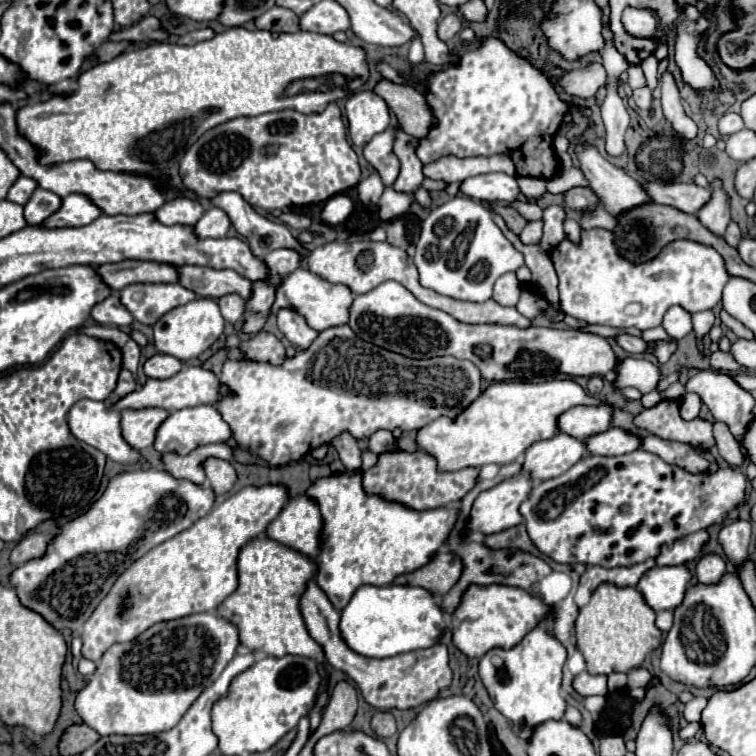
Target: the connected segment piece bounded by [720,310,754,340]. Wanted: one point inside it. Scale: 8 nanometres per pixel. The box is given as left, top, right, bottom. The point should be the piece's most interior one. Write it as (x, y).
(734, 325)

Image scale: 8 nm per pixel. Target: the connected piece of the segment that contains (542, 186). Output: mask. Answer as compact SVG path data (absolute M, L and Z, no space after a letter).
M523 176L518 177L517 180L521 192L532 202L540 200L546 194L546 180Z

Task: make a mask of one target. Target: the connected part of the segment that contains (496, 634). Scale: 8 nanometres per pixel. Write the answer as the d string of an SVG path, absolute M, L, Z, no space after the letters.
M472 584L472 588L464 590L464 596L458 608L454 610L458 628L452 630L452 644L468 658L480 658L484 656L484 652L496 646L498 648L516 646L524 638L524 634L528 634L548 614L550 608L522 588L504 588L504 584L490 586Z

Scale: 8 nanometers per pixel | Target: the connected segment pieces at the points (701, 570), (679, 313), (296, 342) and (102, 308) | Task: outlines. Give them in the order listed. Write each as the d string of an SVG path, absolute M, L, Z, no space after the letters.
M704 554L696 562L696 578L702 584L714 584L726 572L726 564L716 554Z
M672 306L666 314L664 314L664 322L662 322L664 330L674 338L680 340L684 338L690 330L692 330L692 322L690 322L690 314L680 308L680 306Z
M280 308L276 312L278 318L278 328L280 332L290 340L292 346L300 348L308 348L308 344L312 344L312 340L318 336L316 330L312 330L308 326L308 322L304 320L304 316L300 316L296 310L292 308Z
M112 294L106 300L94 304L90 316L94 322L98 322L102 326L128 326L134 322L132 314L120 304L118 294Z

